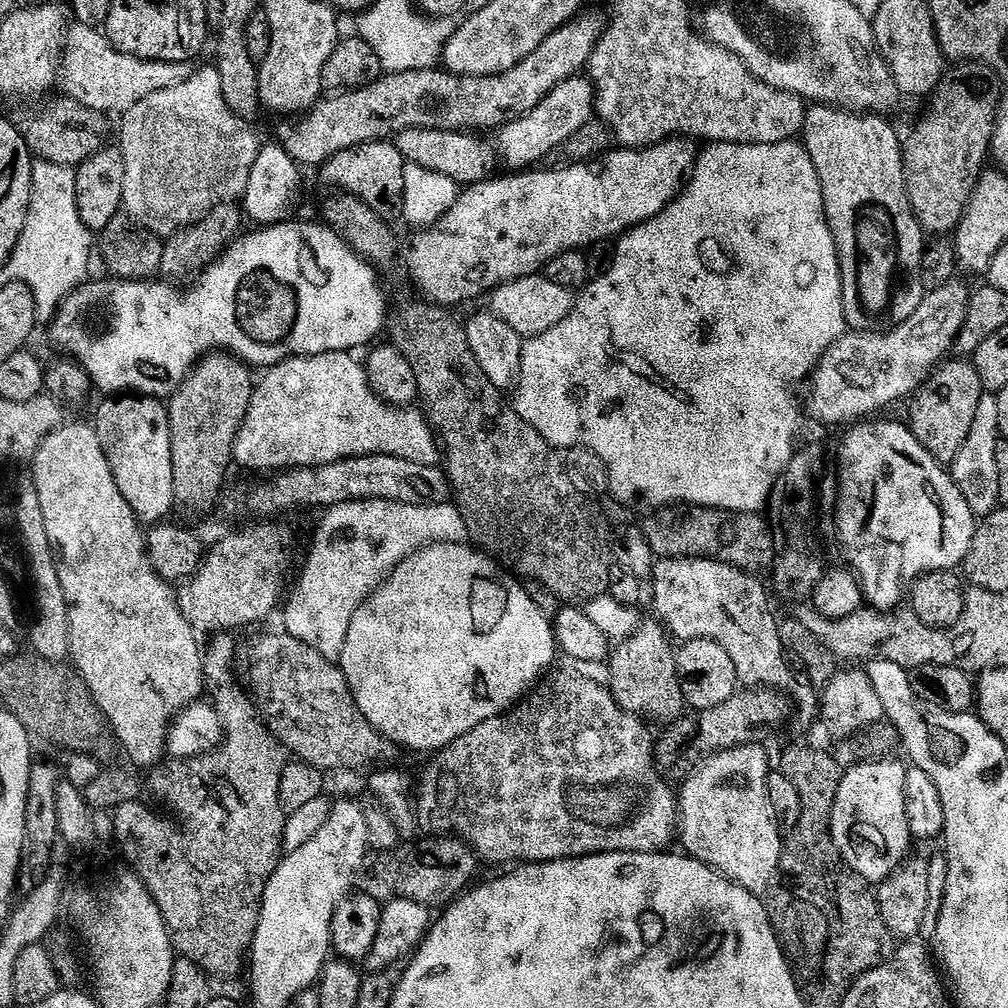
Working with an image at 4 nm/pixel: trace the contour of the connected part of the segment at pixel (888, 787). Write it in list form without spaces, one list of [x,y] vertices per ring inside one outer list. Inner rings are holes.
[[[888,759],[853,765],[842,775],[832,806],[831,843],[838,849],[843,867],[865,882],[885,880],[901,863],[904,847],[910,841],[905,794],[907,767]]]

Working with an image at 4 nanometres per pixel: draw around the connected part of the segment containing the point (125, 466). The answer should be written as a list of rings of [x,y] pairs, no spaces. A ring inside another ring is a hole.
[[[143,394],[104,398],[96,408],[94,431],[122,498],[137,520],[152,526],[174,508],[176,491],[172,473],[172,439],[168,433],[168,409],[159,399]]]

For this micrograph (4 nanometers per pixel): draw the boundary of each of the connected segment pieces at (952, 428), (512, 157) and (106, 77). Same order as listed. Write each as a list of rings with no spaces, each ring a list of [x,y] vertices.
[[[945,359],[917,387],[911,397],[912,409],[906,417],[907,423],[918,442],[931,456],[935,456],[941,462],[951,462],[970,430],[981,395],[982,385],[975,363]]]
[[[577,74],[563,80],[550,94],[546,94],[538,106],[511,120],[509,124],[501,124],[495,133],[494,152],[497,157],[504,159],[505,169],[528,170],[539,162],[543,156],[559,149],[582,126],[594,116],[594,85],[591,79]]]
[[[73,23],[67,29],[66,39],[62,44],[62,63],[58,68],[58,84],[70,100],[76,100],[83,108],[93,113],[117,112],[123,114],[139,102],[146,94],[152,94],[162,88],[168,88],[178,79],[178,68],[175,64],[165,64],[163,60],[143,60],[130,54],[120,52],[109,42],[107,35],[99,27]]]

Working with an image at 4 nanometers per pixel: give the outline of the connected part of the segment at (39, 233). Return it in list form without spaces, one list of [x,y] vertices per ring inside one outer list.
[[[33,161],[28,213],[8,266],[12,268],[13,277],[31,290],[37,319],[44,324],[53,319],[61,301],[76,284],[76,274],[80,284],[86,261],[94,252],[94,234],[78,214],[76,186],[76,168],[48,161]]]

